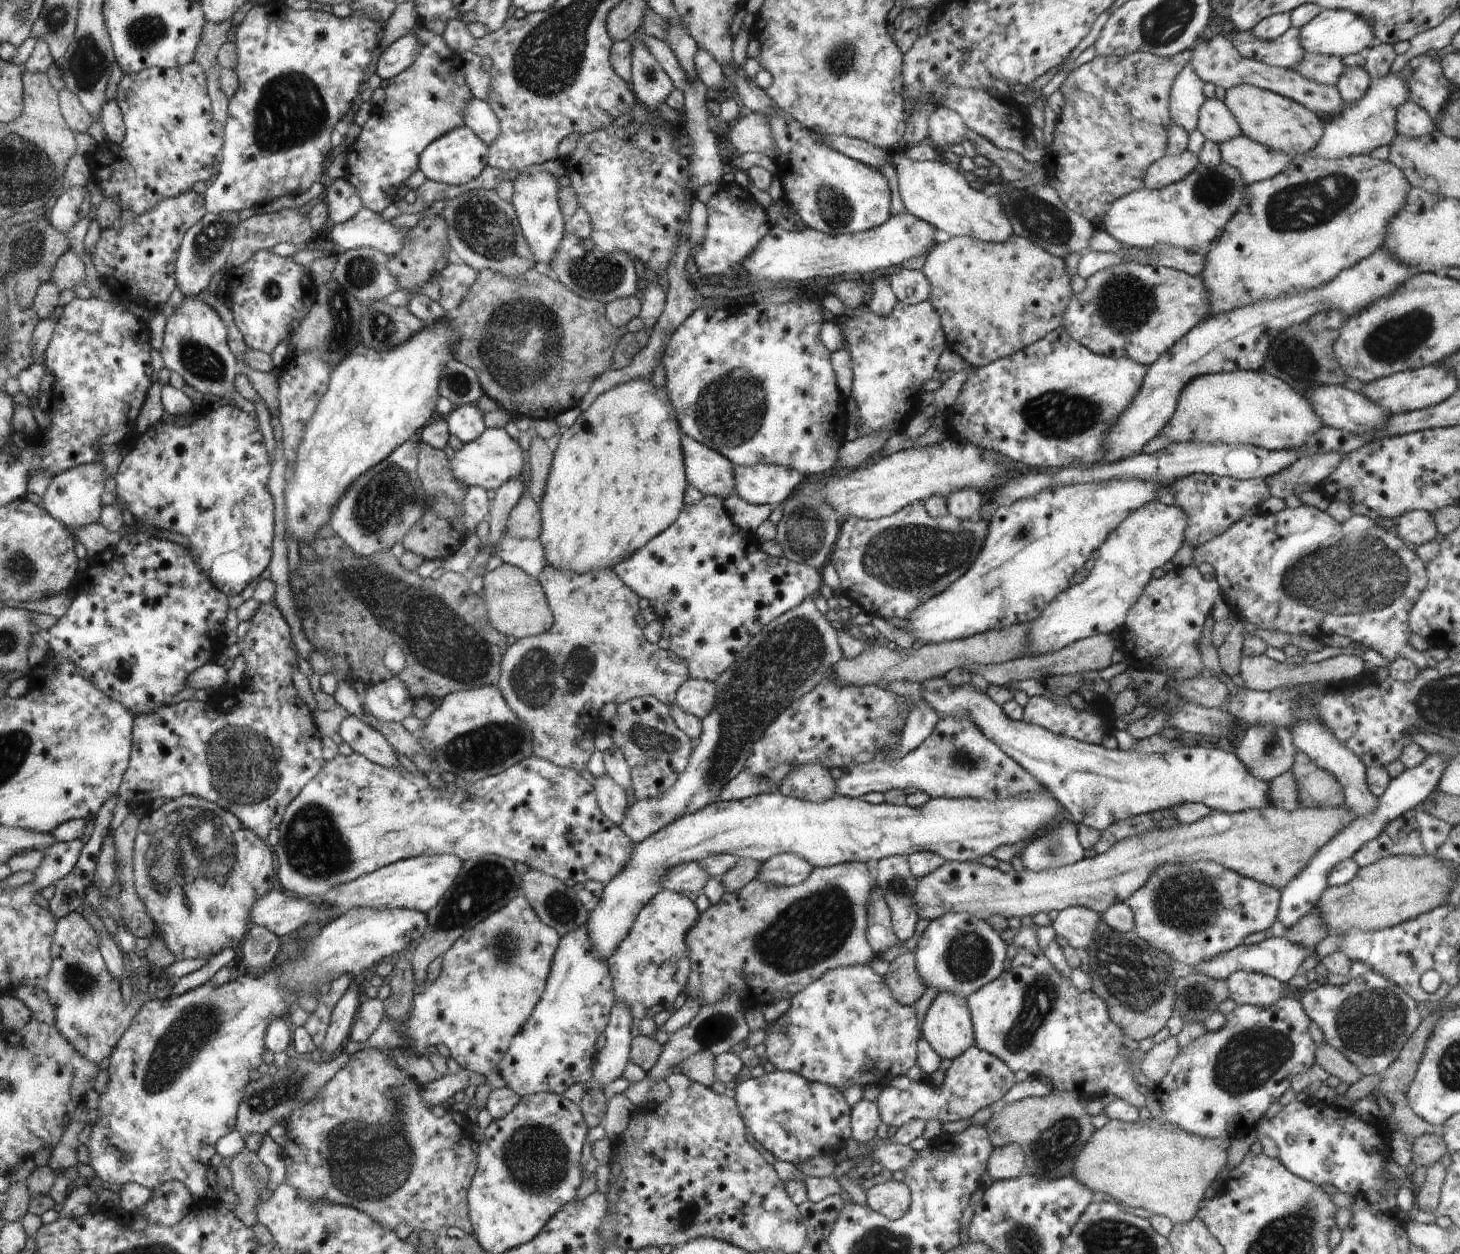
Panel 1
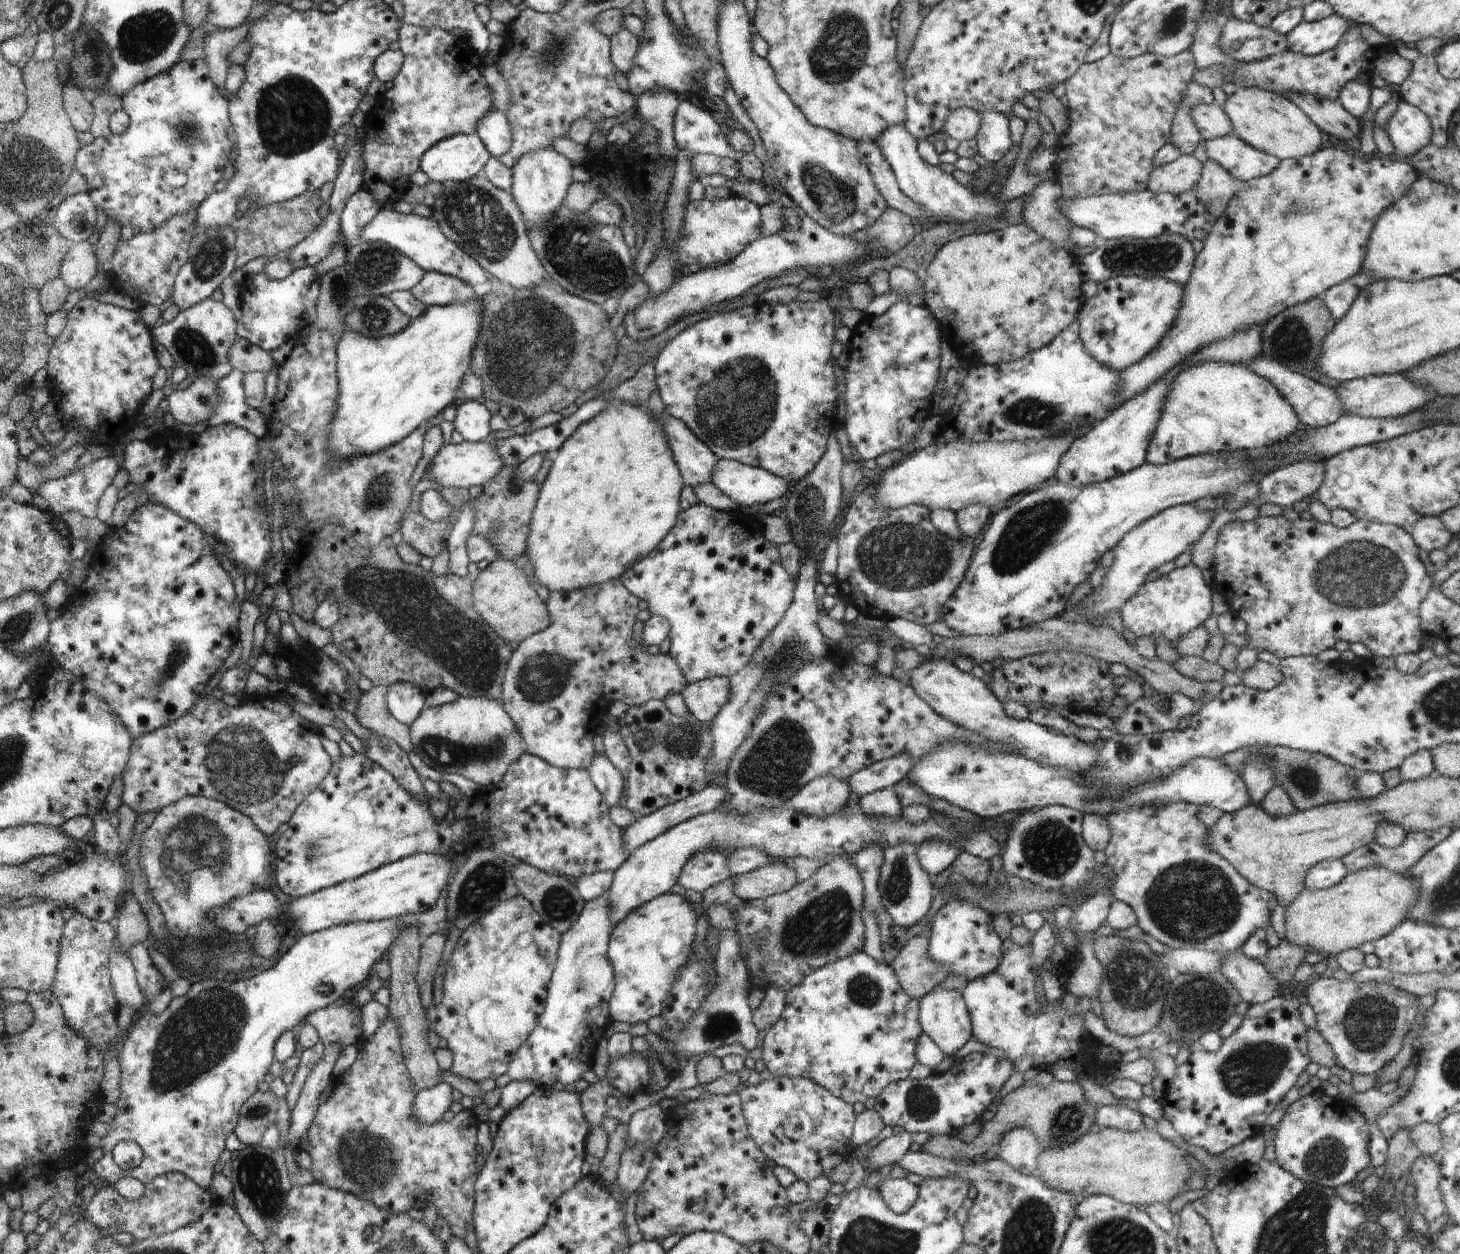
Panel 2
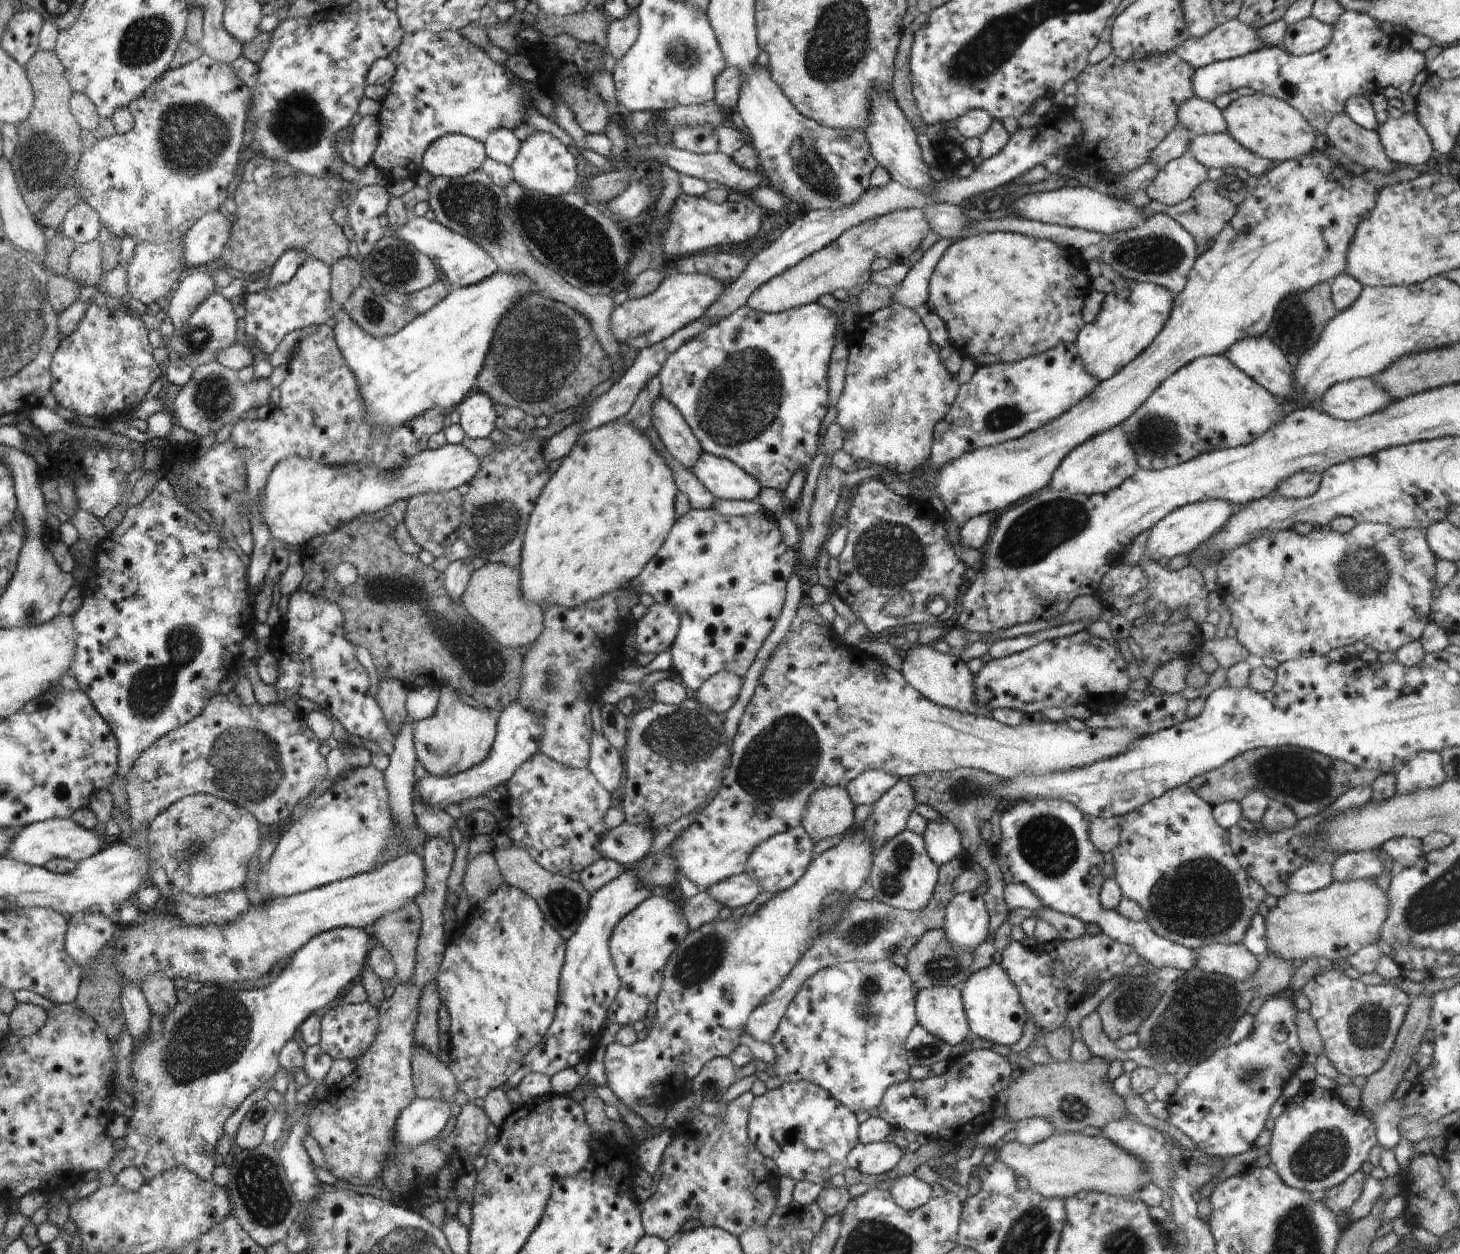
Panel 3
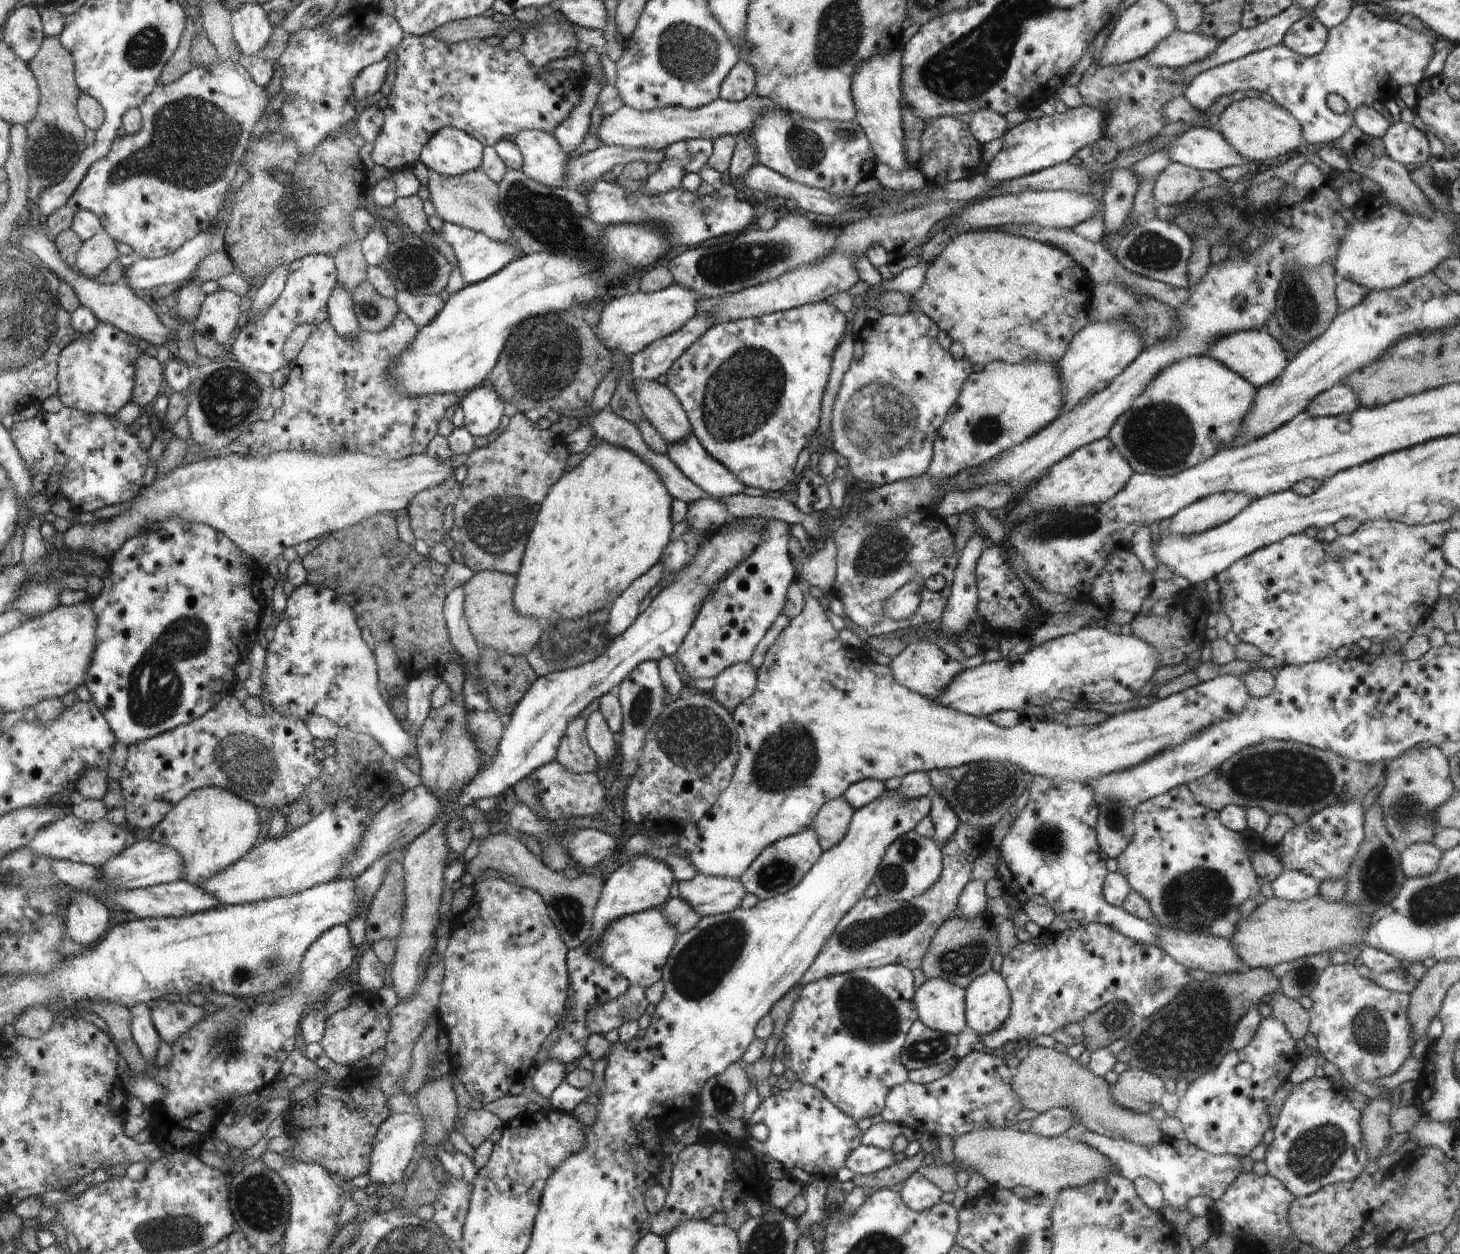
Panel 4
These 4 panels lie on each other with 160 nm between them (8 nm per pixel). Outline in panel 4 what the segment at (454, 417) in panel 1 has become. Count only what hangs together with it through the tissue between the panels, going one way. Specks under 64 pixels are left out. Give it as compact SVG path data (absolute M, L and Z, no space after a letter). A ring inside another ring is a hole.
M490 387L476 388L462 398L464 428L472 437L488 436L496 430L504 416L504 402Z

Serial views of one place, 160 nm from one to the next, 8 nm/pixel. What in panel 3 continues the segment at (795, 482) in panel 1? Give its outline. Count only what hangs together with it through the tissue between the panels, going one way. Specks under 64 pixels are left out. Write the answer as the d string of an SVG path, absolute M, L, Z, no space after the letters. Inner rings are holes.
M704 452L690 470L715 498L722 500L756 500L762 487L737 464Z

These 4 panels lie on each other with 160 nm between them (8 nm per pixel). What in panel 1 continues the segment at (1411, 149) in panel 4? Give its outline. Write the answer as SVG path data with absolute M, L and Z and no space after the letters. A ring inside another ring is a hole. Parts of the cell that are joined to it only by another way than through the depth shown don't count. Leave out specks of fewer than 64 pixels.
M1408 100L1398 108L1396 130L1402 136L1418 138L1435 131L1436 122L1430 118L1430 114L1422 106Z

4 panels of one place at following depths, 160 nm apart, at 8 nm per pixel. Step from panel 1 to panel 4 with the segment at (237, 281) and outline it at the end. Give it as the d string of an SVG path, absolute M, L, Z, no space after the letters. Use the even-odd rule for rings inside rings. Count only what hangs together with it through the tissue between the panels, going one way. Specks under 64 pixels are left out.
M307 255L288 265L288 278L278 300L268 308L266 314L248 318L240 328L232 344L232 358L252 372L272 374L286 366L282 348L290 332L300 325L318 325L330 319L328 304L338 287L338 270L334 258L327 255Z

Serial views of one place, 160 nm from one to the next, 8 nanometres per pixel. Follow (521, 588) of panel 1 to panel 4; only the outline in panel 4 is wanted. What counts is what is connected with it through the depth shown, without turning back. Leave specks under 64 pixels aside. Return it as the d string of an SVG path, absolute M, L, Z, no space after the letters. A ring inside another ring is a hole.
M484 570L463 585L467 624L478 646L484 644L509 656L525 656L543 642L543 622L534 616L523 616L514 607L517 583L518 575Z

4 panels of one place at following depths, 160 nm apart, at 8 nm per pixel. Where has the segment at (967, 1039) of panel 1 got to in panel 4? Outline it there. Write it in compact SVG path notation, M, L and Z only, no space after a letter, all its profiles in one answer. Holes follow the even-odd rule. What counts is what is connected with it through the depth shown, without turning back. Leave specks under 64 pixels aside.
M938 978L926 980L916 990L914 1004L918 1019L930 1030L958 1036L968 1024L965 1020L965 990Z

